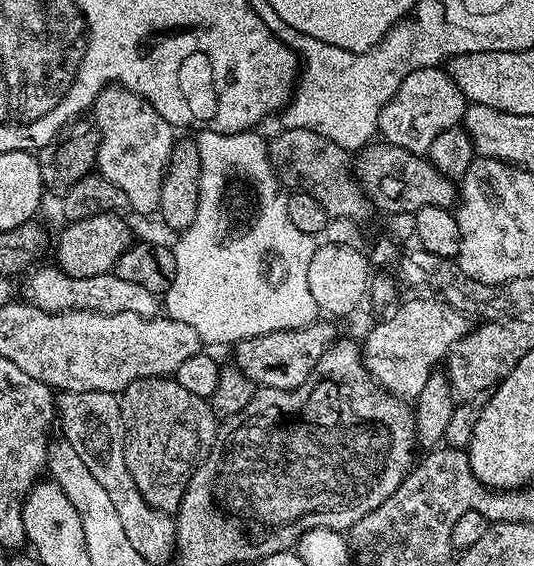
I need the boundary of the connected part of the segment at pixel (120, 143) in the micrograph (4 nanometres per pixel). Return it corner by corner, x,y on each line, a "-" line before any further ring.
118,85
105,88
95,98
93,123
99,132
98,174
125,193
132,212
154,216
161,201
163,174
177,142
176,128
157,113
154,103

